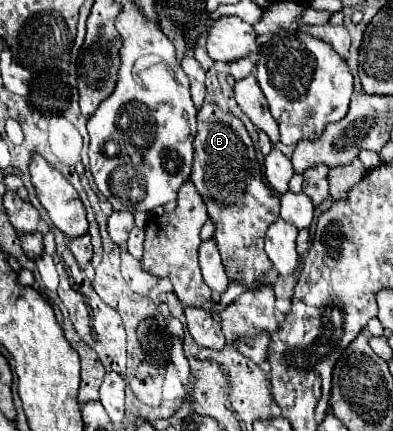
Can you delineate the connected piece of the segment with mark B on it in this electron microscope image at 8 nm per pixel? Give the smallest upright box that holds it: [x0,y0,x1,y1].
[190,104,280,288]

